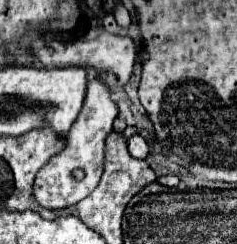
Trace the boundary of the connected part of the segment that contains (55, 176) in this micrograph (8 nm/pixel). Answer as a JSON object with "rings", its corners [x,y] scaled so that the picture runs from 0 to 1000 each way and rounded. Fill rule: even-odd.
{"rings":[[[422,324],[371,332],[338,480],[321,480],[321,496],[278,561],[278,586],[287,586],[278,611],[253,619],[245,635],[228,635],[152,717],[143,807],[177,848],[194,848],[194,857],[295,848],[397,783],[397,766],[422,742],[430,684],[439,684],[439,570],[456,561],[456,545],[473,545],[473,504],[481,504],[489,471],[498,471],[498,439],[464,406],[464,365]],[[321,693],[354,693],[354,734],[338,734],[338,742],[312,734]]]}

